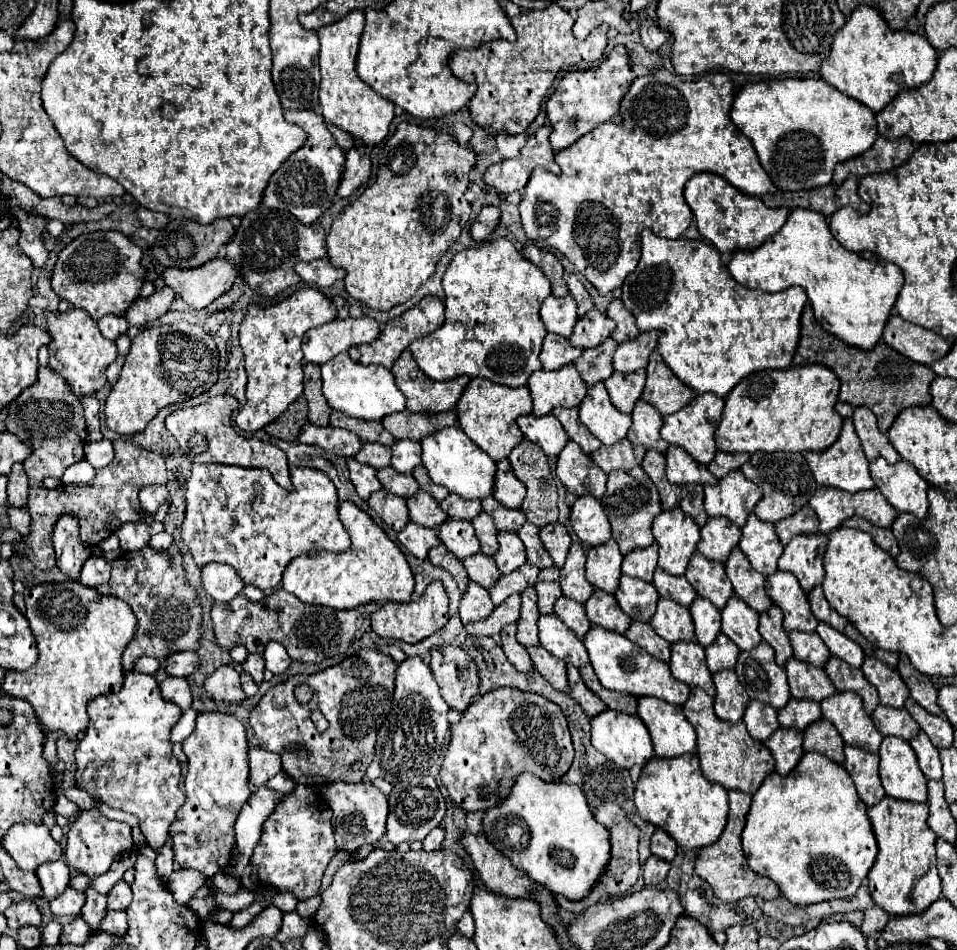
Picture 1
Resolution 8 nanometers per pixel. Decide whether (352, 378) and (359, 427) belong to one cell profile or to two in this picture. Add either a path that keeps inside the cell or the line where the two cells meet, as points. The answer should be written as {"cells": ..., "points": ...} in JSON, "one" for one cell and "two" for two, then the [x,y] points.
{"cells":"two","points":[[333,411],[340,411],[344,414],[353,416],[354,418],[361,418],[369,421],[381,422]]}

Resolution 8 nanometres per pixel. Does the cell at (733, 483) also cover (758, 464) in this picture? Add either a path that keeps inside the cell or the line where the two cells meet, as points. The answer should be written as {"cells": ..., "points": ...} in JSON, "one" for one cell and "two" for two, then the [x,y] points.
{"cells":"two","points":[[741,470],[746,478],[749,478],[762,489],[762,498],[754,506],[753,513]]}

